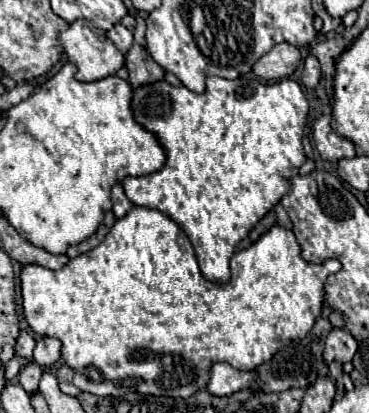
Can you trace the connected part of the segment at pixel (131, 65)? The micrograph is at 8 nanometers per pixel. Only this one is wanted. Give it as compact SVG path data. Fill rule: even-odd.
M137 17L137 27L133 35L135 35L133 47L125 53L125 67L129 71L131 87L161 81L163 69L151 59L151 55L145 49L145 23L141 17Z

